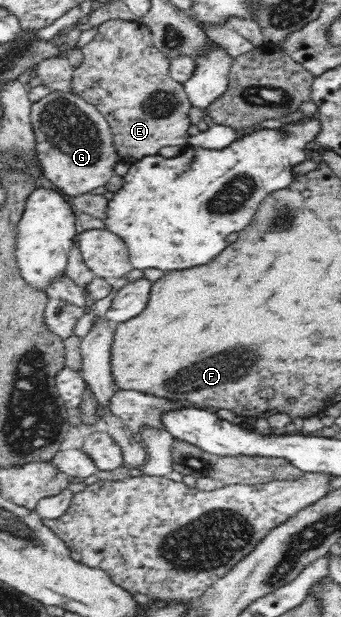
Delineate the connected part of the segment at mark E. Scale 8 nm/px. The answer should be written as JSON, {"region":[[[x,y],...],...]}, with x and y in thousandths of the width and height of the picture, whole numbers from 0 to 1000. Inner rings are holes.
{"region":[[[323,31],[305,34],[287,45],[287,52],[273,58],[270,65],[238,78],[243,86],[243,100],[214,115],[208,128],[208,149],[249,164],[267,165],[308,190],[326,204],[340,248],[352,253],[352,259],[372,267],[390,267],[408,263],[419,254],[466,250],[466,243],[493,237],[548,237],[548,222],[554,222],[554,177],[566,172],[551,159],[540,138],[496,125],[499,92],[478,86],[472,79],[460,79],[446,68],[446,57],[431,42],[408,34],[367,34],[355,31]]]}

